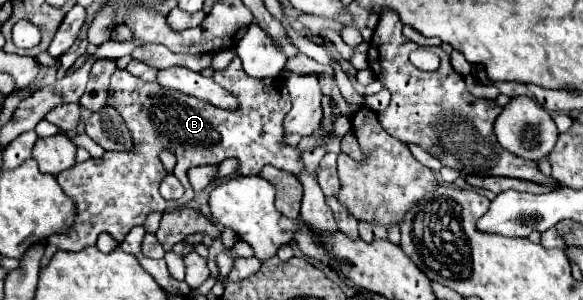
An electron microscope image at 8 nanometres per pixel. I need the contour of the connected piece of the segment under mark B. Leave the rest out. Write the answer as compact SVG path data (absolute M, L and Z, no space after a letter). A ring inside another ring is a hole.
M238 56L224 70L214 72L214 80L232 92L240 108L230 112L204 104L198 98L172 92L160 84L140 82L126 70L116 70L112 74L108 104L120 112L134 136L134 152L106 152L102 158L86 160L58 176L62 190L76 200L78 216L76 224L66 234L50 236L40 268L46 268L58 250L80 252L86 246L94 246L102 232L110 234L116 242L122 242L134 226L142 226L150 212L168 212L184 206L192 200L192 188L186 178L192 166L218 166L226 158L238 160L238 174L258 176L266 164L276 166L288 174L298 176L304 170L302 150L288 146L284 142L284 116L290 112L292 102L288 88L284 84L272 84L248 76L242 68ZM168 148L178 156L174 176L184 186L184 196L180 200L164 200L160 196L160 182L166 178L166 170L158 154Z

